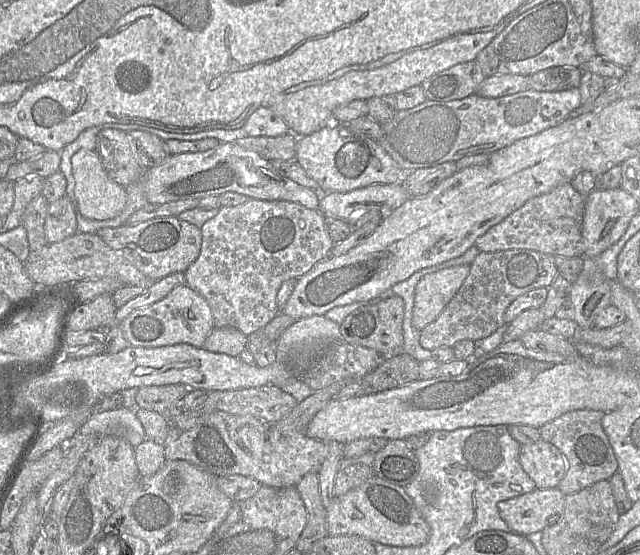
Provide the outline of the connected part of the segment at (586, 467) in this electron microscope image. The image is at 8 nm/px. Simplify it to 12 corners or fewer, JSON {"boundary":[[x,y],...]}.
{"boundary":[[573,410],[539,428],[566,458],[573,494],[618,471],[602,411]]}

